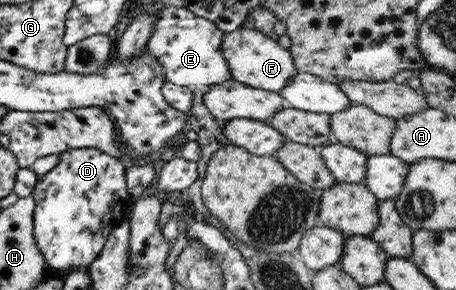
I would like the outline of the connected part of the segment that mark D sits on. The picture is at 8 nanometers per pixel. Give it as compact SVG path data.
M77 148L59 154L59 164L47 174L39 175L32 196L36 199L35 230L37 245L51 270L89 266L105 246L107 236L115 226L130 218L134 200L127 194L125 168L119 158L103 154L97 148Z

